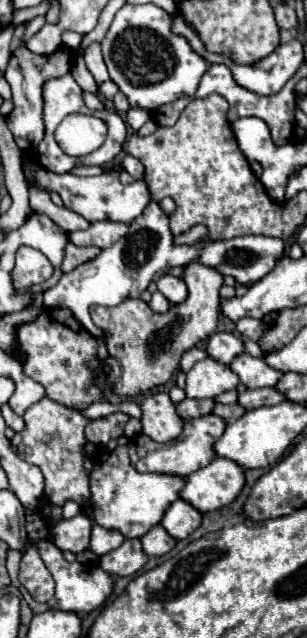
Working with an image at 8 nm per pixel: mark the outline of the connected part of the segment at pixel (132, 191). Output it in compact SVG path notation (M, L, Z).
M32 159L24 161L22 169L26 181L42 187L48 193L56 191L62 197L66 209L82 215L90 223L106 221L106 219L108 221L120 221L120 223L132 223L144 211L144 207L150 203L150 193L148 193L148 187L142 179L134 181L130 185L122 185L116 171L106 173L106 175L98 175L98 177L78 177L72 173L58 175L58 173L44 169L38 161L32 161Z

